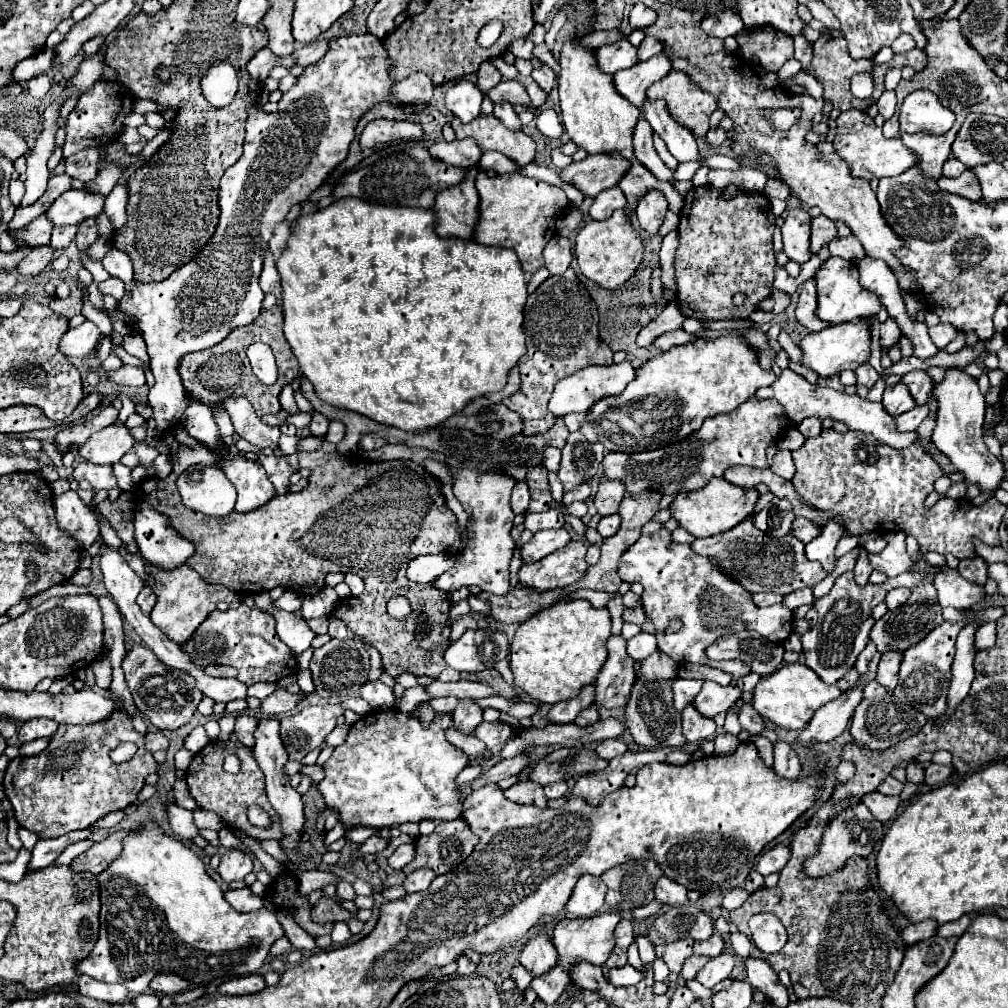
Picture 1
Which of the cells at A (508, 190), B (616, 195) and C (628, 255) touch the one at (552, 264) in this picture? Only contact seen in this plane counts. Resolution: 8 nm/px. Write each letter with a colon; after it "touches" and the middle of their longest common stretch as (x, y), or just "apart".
A: touches (544, 247)
B: apart
C: touches (572, 247)

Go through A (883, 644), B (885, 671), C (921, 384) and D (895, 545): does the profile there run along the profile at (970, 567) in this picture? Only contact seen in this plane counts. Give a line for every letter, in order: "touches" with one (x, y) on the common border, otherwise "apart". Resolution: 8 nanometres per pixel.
A: apart
B: apart
C: apart
D: apart

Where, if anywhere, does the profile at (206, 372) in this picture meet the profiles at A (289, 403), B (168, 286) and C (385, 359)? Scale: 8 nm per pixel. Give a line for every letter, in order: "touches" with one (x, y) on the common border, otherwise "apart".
A: touches (280, 393)
B: touches (207, 348)
C: touches (287, 340)

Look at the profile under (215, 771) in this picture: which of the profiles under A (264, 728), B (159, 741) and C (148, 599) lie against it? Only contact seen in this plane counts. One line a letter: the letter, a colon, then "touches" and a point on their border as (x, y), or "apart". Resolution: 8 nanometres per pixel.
A: touches (266, 794)
B: apart
C: apart

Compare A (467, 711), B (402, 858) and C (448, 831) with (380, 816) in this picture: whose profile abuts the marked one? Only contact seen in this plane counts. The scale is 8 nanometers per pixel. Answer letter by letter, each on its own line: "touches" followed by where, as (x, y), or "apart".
A: touches (452, 719)
B: apart
C: touches (449, 819)

